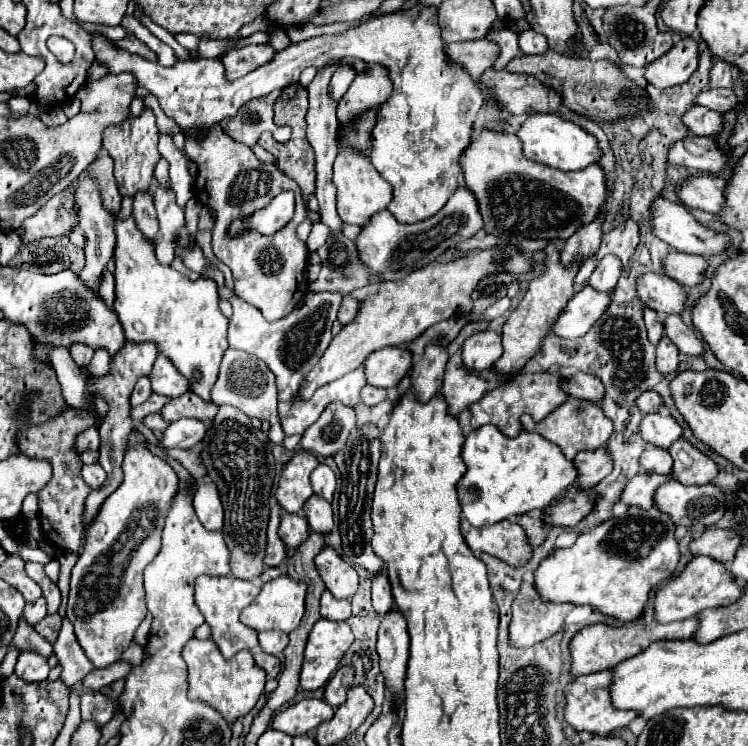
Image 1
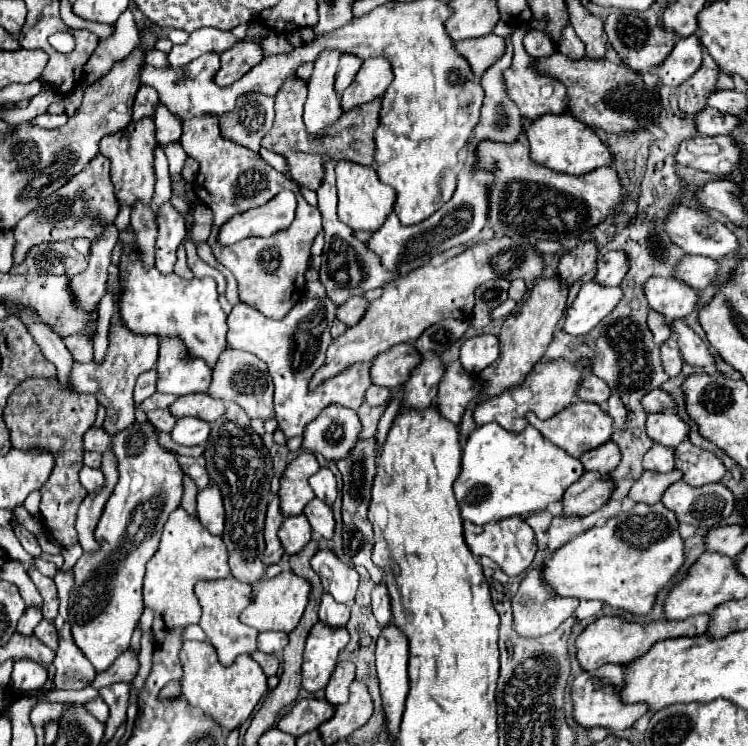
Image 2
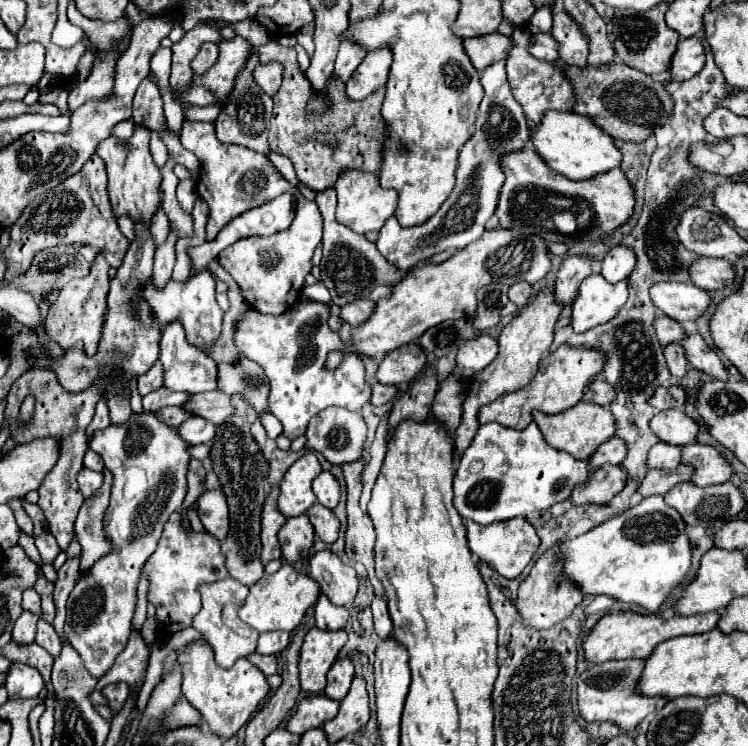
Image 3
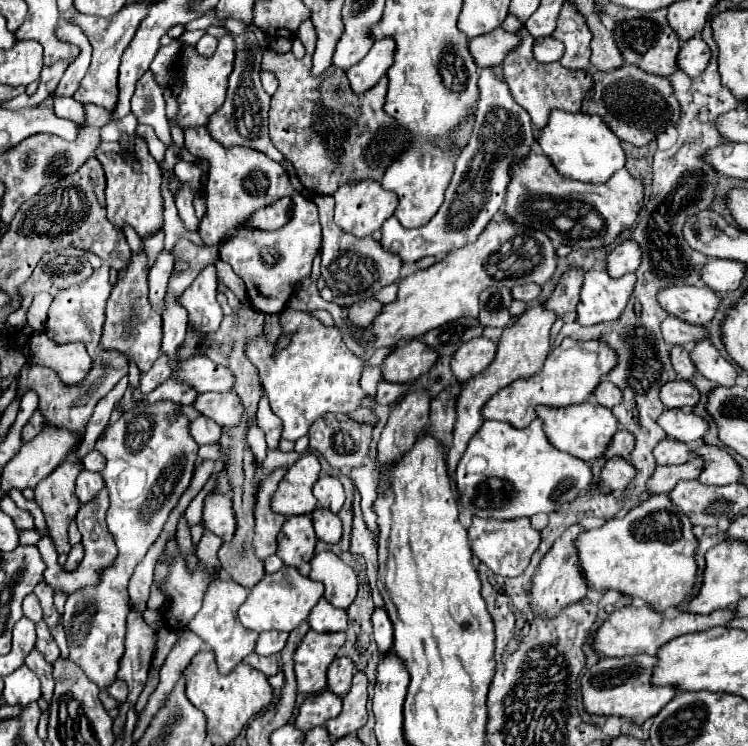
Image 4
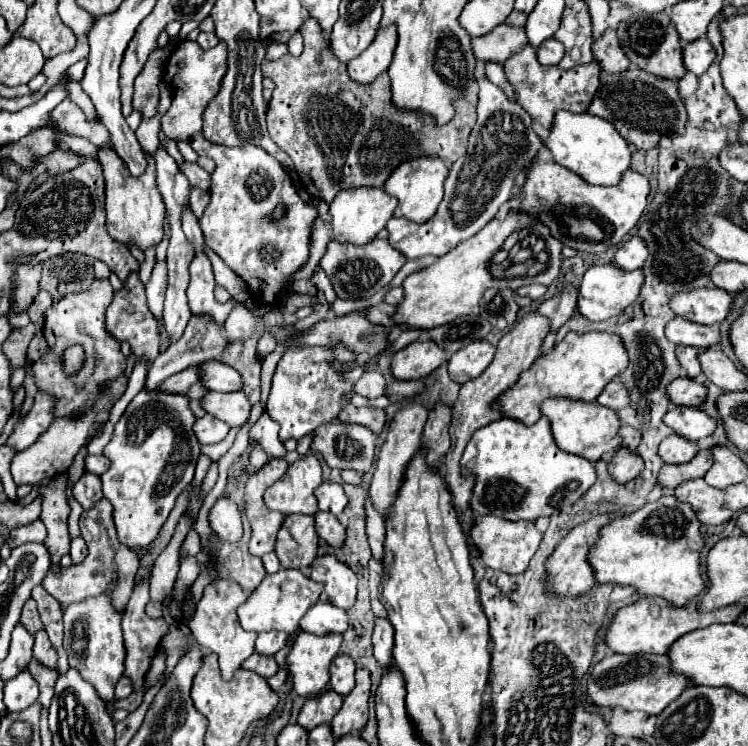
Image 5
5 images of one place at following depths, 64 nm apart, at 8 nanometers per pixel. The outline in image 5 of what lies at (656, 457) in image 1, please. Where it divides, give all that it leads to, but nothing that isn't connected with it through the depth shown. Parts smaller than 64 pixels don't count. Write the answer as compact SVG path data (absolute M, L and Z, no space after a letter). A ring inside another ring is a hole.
M676 434L668 436L660 448L658 454L666 464L684 464L690 462L690 458L694 458L694 454L698 452L694 442L686 442L684 438L678 438Z

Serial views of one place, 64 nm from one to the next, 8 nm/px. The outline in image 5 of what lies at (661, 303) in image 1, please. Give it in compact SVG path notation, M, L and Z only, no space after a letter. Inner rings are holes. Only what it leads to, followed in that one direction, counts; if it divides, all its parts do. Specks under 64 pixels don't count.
M698 288L676 292L668 304L680 318L696 324L718 324L728 316L732 296L718 288Z

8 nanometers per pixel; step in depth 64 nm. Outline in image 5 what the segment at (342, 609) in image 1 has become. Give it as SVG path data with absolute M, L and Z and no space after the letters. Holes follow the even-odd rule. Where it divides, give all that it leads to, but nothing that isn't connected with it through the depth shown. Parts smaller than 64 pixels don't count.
M316 602L300 622L304 632L312 634L342 634L348 628L346 610L332 606L330 602Z

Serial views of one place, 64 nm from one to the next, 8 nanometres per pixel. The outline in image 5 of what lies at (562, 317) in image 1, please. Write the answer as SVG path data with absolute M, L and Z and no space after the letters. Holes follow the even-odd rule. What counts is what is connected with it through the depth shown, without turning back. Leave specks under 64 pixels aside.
M606 264L606 266L592 266L586 270L582 284L580 284L580 294L578 294L578 312L592 320L608 320L612 316L618 316L624 308L628 308L636 298L638 298L638 286L642 286L642 272L620 272L616 266Z

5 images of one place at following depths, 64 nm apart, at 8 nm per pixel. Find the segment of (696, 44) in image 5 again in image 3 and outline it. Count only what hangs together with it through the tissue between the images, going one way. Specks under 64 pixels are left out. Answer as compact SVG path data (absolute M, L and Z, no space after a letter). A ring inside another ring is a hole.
M696 36L690 38L682 38L678 42L678 48L672 56L670 62L670 80L674 82L684 82L688 78L692 78L694 74L698 74L698 70L702 70L704 66L704 46Z

